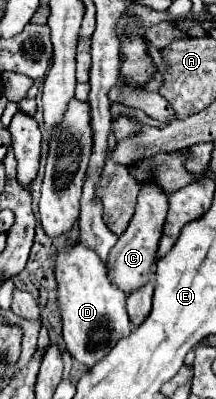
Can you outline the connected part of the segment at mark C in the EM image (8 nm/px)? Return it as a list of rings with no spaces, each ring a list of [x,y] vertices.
[[[143,186],[143,190],[139,190],[137,208],[135,208],[133,218],[131,218],[127,230],[119,236],[117,244],[113,246],[113,250],[109,252],[109,258],[105,262],[107,278],[111,280],[111,284],[115,284],[125,294],[135,292],[153,280],[153,270],[155,270],[155,262],[157,262],[155,256],[157,256],[159,240],[163,236],[165,216],[167,216],[167,196],[159,194],[159,190],[155,190],[153,186]]]

